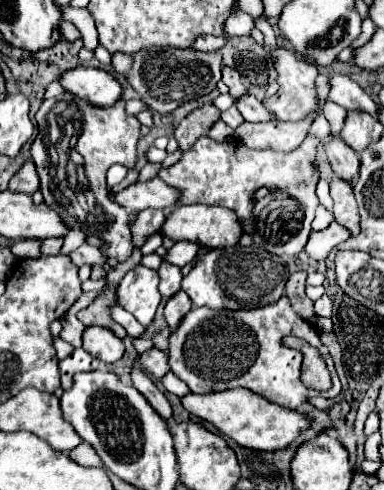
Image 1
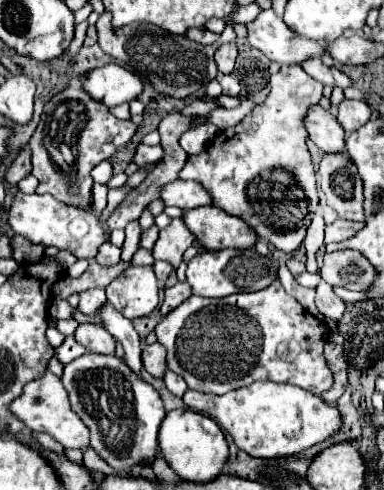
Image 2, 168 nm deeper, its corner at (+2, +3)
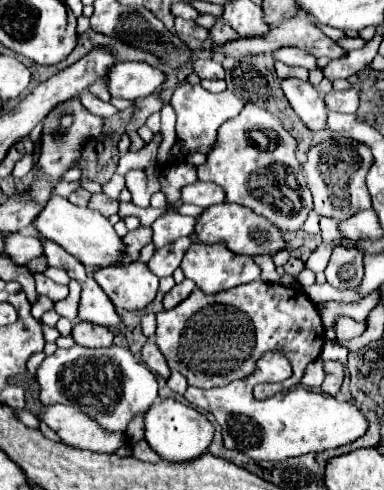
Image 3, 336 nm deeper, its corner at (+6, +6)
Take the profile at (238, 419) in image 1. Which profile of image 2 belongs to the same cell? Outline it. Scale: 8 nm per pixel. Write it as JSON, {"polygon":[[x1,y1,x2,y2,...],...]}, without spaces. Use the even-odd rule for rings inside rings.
{"polygon":[[256,381,222,397,200,391,186,391,182,399,190,409,208,415,224,431,228,431,238,449,242,449,250,457,260,459,298,455,300,451,310,449,338,433,342,425,338,407,328,405,322,397,312,395,310,391,282,383]]}

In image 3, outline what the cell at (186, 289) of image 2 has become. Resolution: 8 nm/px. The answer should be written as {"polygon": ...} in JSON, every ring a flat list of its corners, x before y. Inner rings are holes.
{"polygon":[[184,280,184,282,176,284,168,294,164,294,164,300,162,300,164,302,164,308,170,310,170,308,178,306,194,288,196,288,196,284,192,284,192,280]]}

